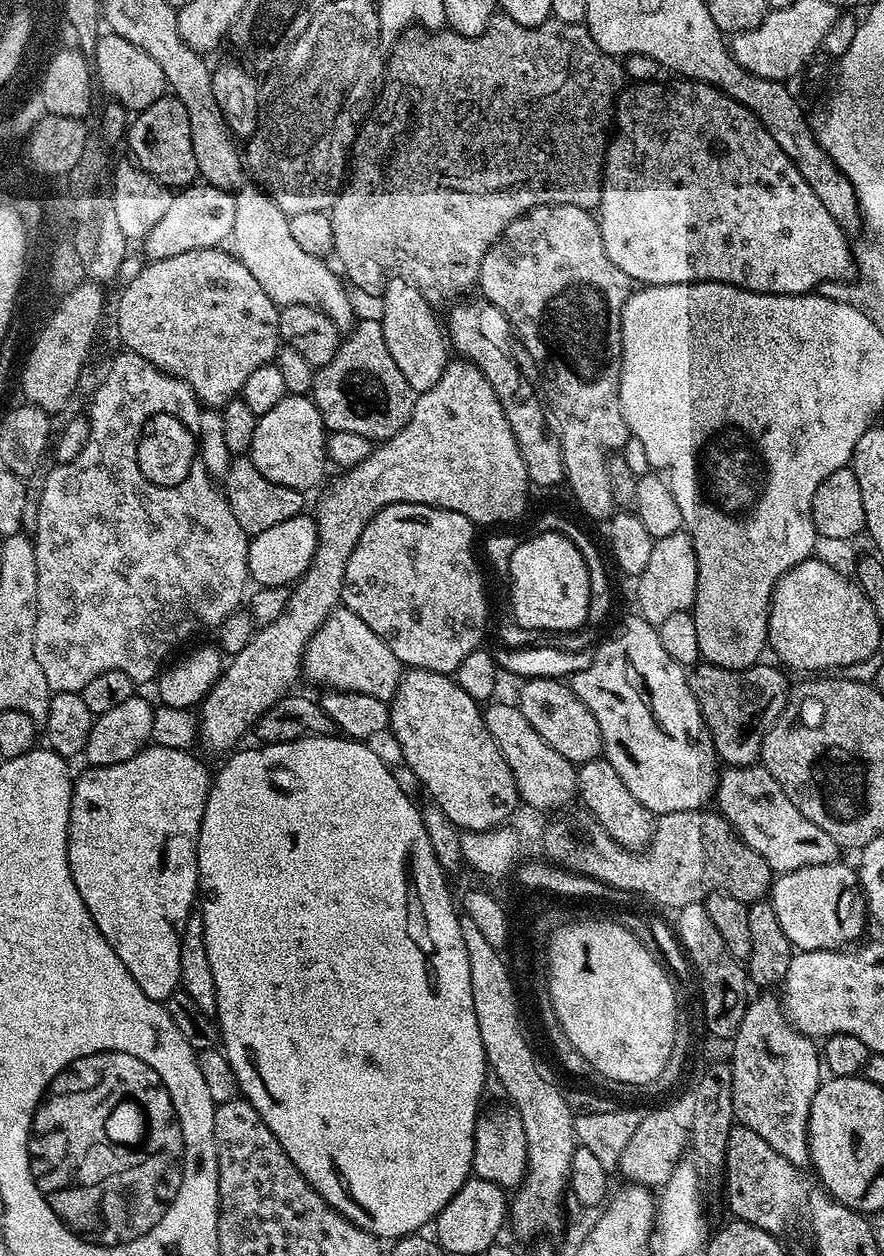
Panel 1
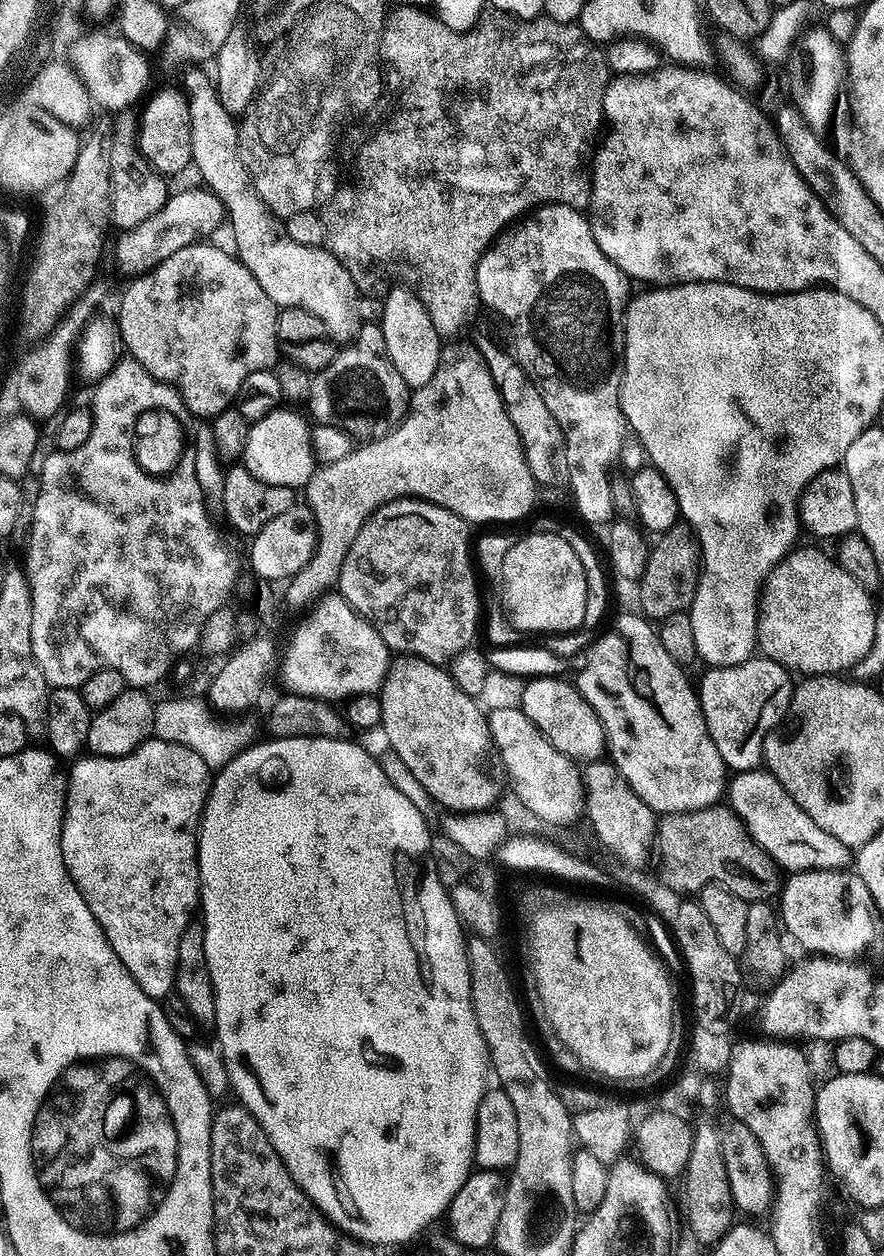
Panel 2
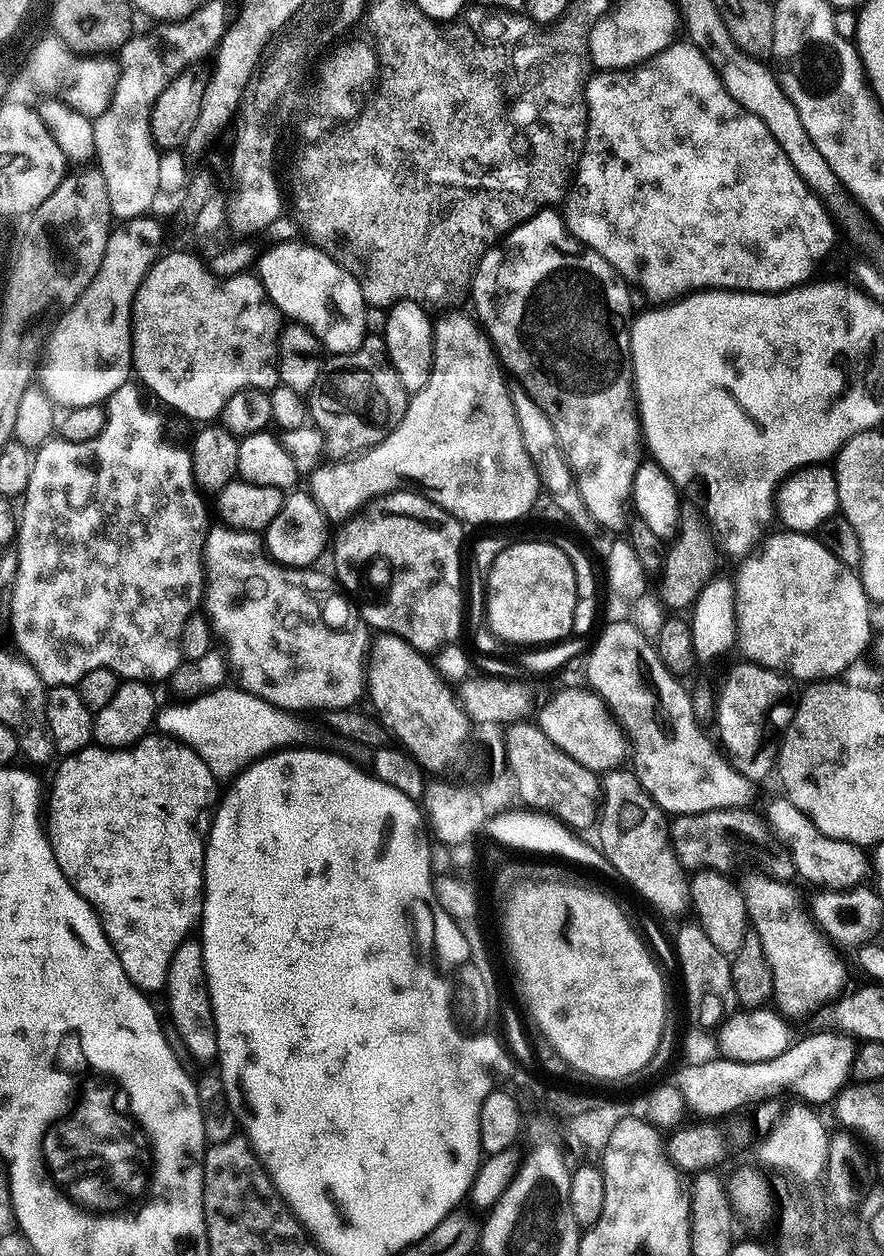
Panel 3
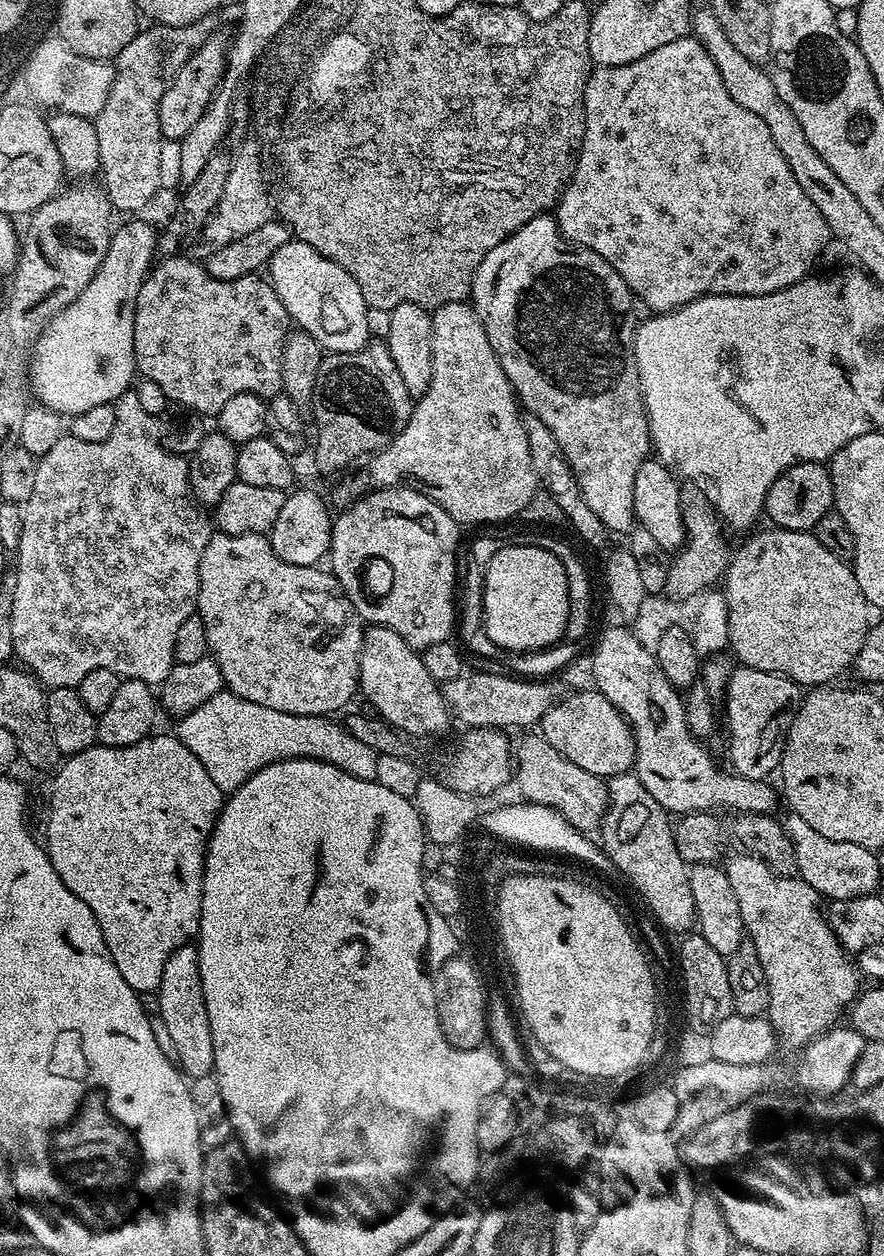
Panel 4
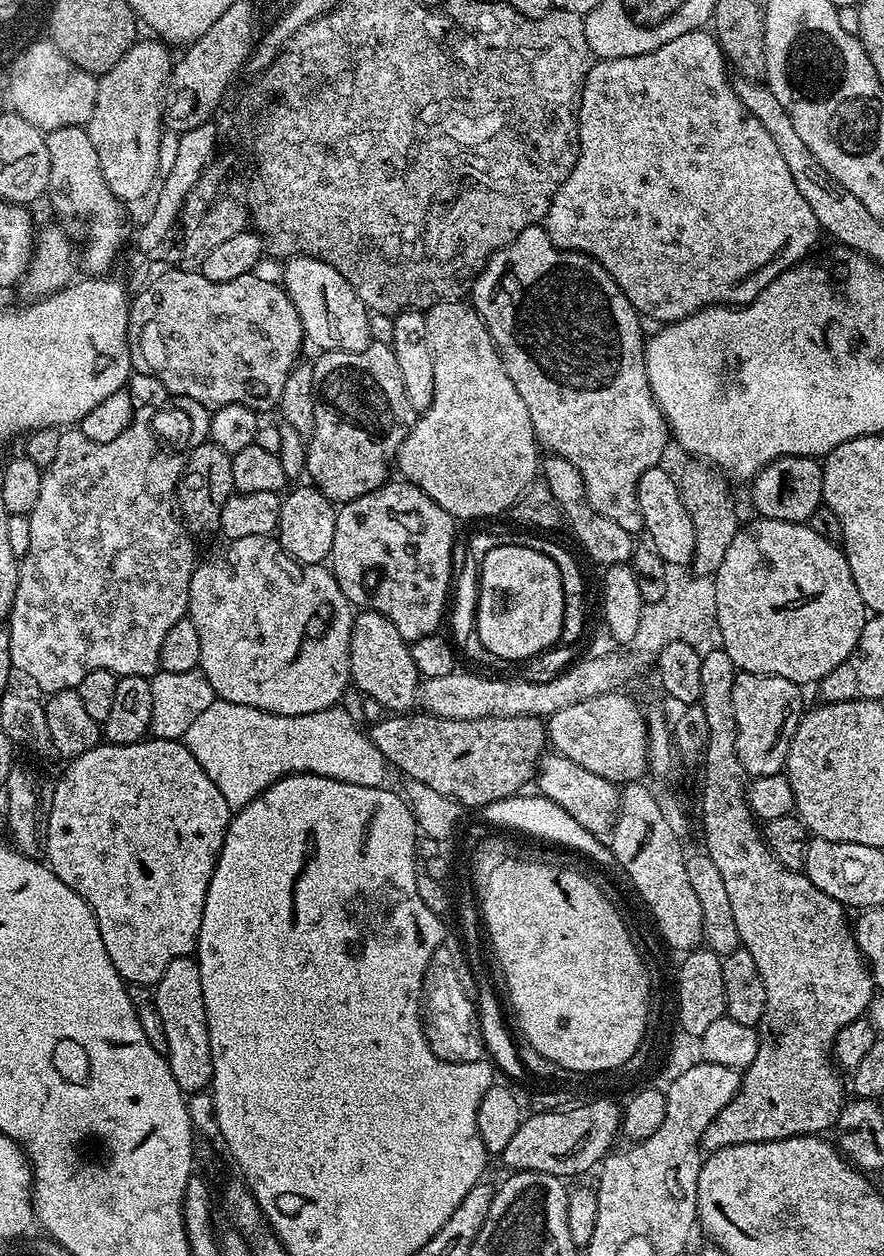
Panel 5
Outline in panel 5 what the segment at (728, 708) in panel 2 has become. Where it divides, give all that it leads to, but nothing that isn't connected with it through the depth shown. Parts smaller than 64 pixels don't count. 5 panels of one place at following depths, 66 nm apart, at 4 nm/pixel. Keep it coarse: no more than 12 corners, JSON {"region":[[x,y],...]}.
{"region":[[737,671],[736,753],[749,777],[784,772],[801,685]]}

